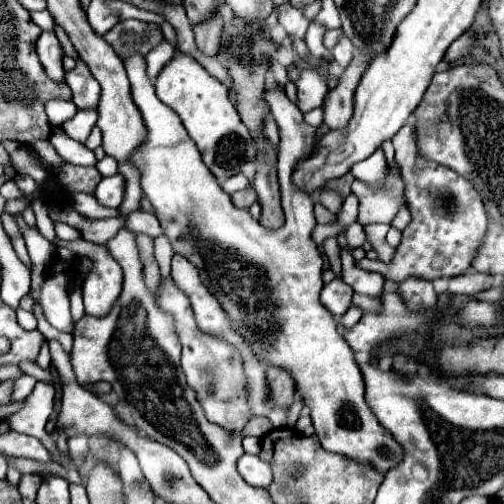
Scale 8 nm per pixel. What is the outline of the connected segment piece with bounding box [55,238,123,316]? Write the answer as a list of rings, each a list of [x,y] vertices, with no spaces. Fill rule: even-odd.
[[[57,238],[55,246],[67,248],[77,256],[87,256],[93,260],[93,270],[83,282],[85,310],[89,316],[107,316],[123,290],[123,272],[119,264],[115,264],[107,248],[87,242],[83,238],[75,240],[75,244]]]

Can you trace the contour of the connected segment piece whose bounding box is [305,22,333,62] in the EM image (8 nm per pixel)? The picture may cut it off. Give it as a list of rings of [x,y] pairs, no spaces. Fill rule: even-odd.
[[[311,22],[311,30],[307,30],[307,36],[305,36],[305,42],[309,46],[309,52],[323,60],[323,62],[333,62],[333,56],[331,56],[331,50],[327,50],[323,46],[323,36],[325,36],[327,28],[323,24],[317,24],[317,22]]]

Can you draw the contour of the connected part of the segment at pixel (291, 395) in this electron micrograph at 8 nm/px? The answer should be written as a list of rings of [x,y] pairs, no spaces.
[[[267,366],[267,382],[273,400],[279,406],[291,406],[295,402],[295,382],[291,380],[291,374],[277,366]]]

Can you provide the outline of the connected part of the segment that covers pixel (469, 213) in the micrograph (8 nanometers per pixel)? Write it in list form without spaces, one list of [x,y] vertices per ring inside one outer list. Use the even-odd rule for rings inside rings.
[[[405,124],[393,136],[393,146],[395,160],[399,162],[403,170],[403,180],[407,182],[407,208],[413,220],[403,230],[401,244],[397,246],[397,252],[389,264],[369,258],[355,262],[359,268],[375,270],[385,278],[395,280],[397,284],[401,284],[409,276],[435,280],[463,274],[467,268],[471,268],[471,260],[487,232],[483,200],[473,188],[473,184],[451,168],[417,156],[411,132],[413,126]]]

